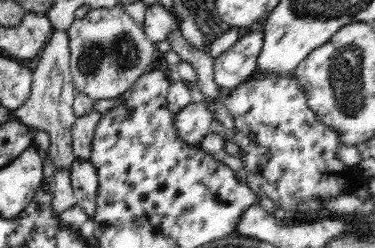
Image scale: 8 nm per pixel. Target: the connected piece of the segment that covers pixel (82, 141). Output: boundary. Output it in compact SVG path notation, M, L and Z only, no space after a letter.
M98 111L80 116L71 128L72 149L75 160L88 162L91 158L92 142L95 138L96 127L102 115Z

